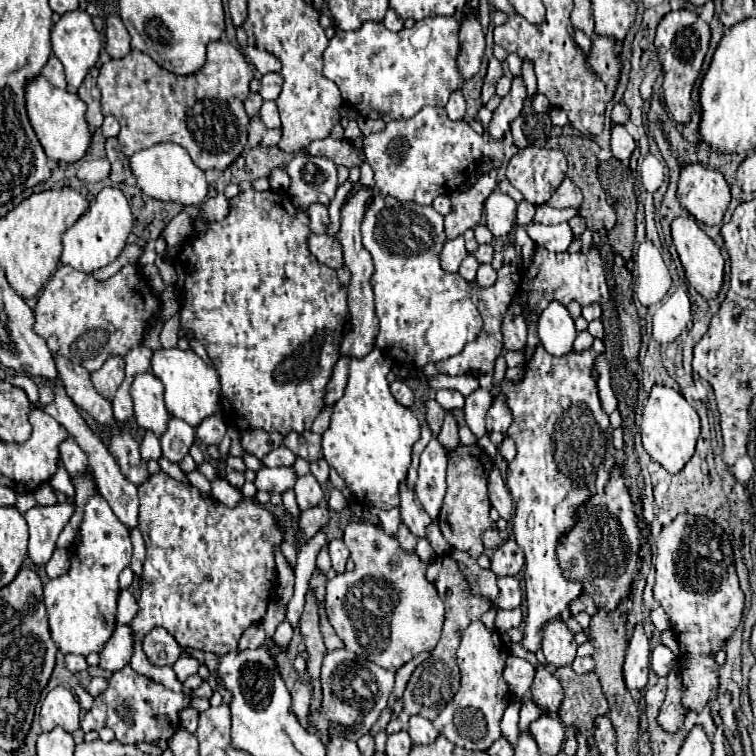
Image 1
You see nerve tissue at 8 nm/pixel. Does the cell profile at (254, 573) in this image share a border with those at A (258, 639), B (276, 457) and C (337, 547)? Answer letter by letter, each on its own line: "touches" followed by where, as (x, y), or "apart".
A: touches (244, 630)
B: apart
C: apart

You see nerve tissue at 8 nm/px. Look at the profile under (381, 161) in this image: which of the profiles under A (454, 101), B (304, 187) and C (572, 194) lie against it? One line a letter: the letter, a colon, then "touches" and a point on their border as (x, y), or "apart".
A: touches (450, 118)
B: apart
C: apart

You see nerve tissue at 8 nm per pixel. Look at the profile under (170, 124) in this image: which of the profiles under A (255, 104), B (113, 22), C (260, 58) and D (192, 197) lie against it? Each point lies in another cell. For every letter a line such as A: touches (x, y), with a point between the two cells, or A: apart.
A: touches (244, 107)
B: touches (123, 56)
C: touches (246, 58)
D: touches (180, 146)

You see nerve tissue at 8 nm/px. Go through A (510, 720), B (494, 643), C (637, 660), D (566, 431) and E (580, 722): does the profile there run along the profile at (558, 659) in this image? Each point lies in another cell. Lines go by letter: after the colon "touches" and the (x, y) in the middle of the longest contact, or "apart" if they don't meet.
A: apart
B: apart
C: apart
D: touches (541, 630)
E: touches (561, 666)

